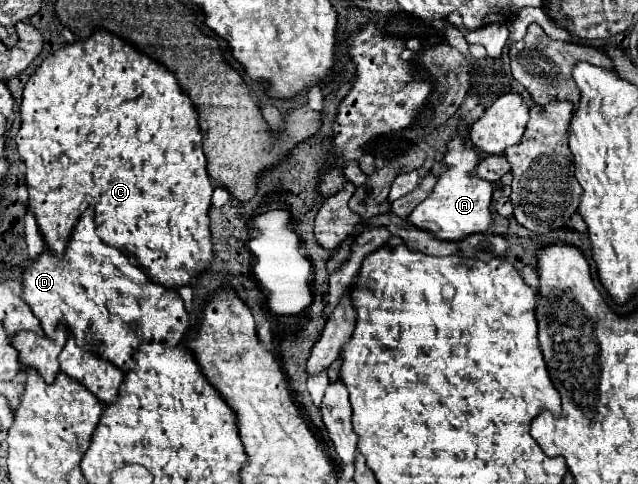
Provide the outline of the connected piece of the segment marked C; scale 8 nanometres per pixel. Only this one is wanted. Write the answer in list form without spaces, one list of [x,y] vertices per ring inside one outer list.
[[[94,29],[90,37],[60,47],[36,67],[24,85],[20,115],[22,125],[16,145],[26,163],[28,207],[36,215],[46,247],[62,255],[74,223],[94,203],[94,221],[100,239],[120,249],[154,283],[178,289],[210,265],[208,211],[214,187],[202,153],[198,111],[182,95],[178,79],[166,67],[154,63],[154,59],[118,35]]]

